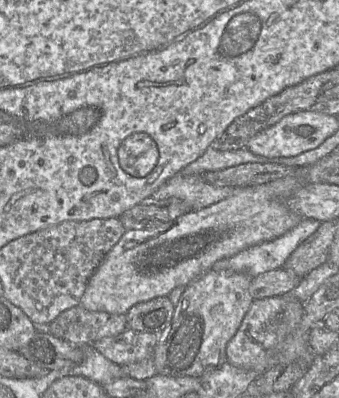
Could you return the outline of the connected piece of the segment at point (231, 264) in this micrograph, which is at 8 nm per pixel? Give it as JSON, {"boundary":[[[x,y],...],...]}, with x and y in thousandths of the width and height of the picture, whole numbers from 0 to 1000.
{"boundary":[[[891,550],[832,593],[643,656],[625,676],[720,686],[752,698],[779,683],[835,673],[864,631],[923,588],[941,565],[935,553]]]}

